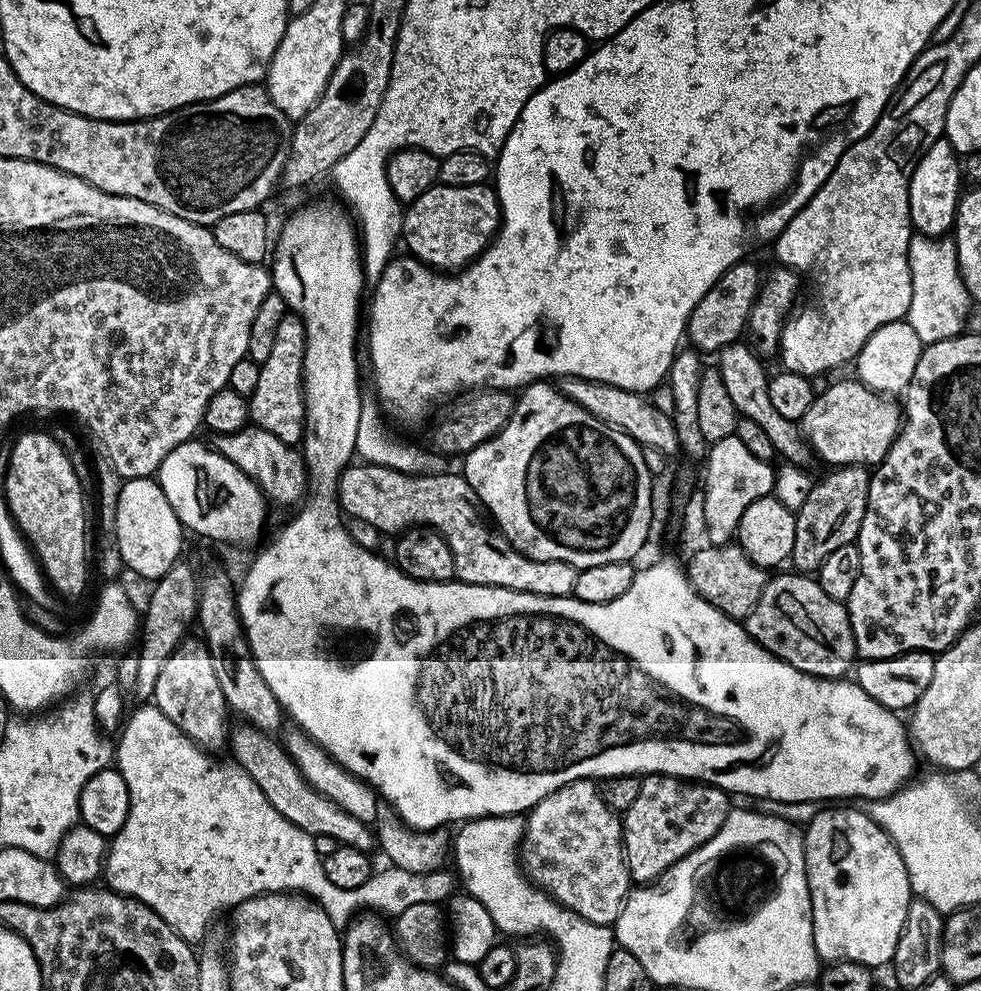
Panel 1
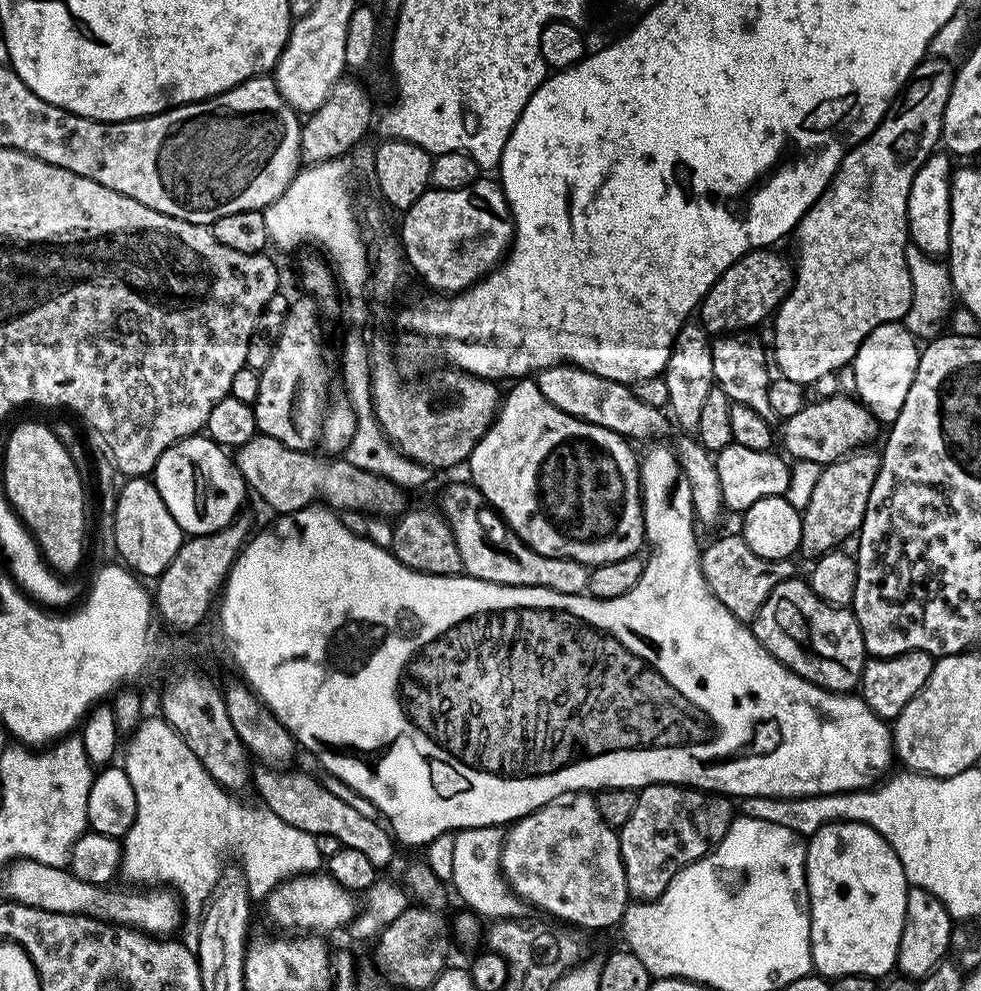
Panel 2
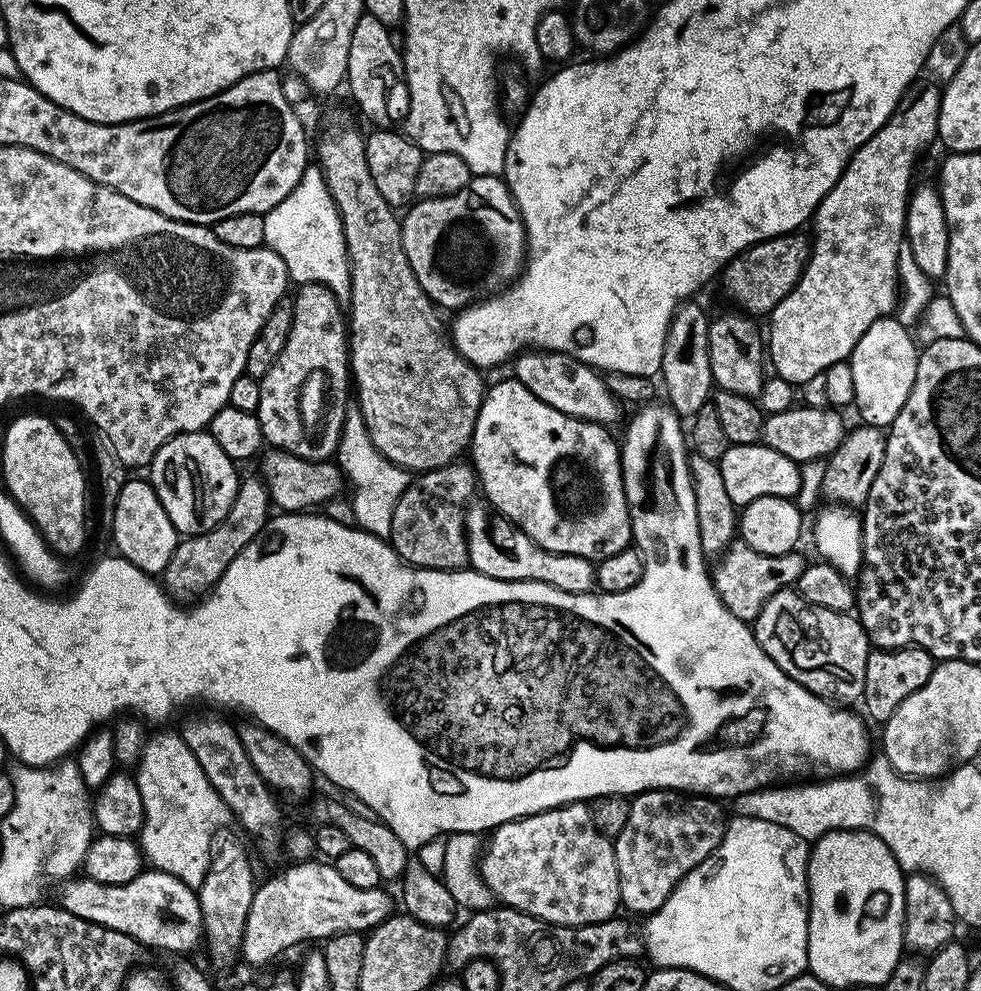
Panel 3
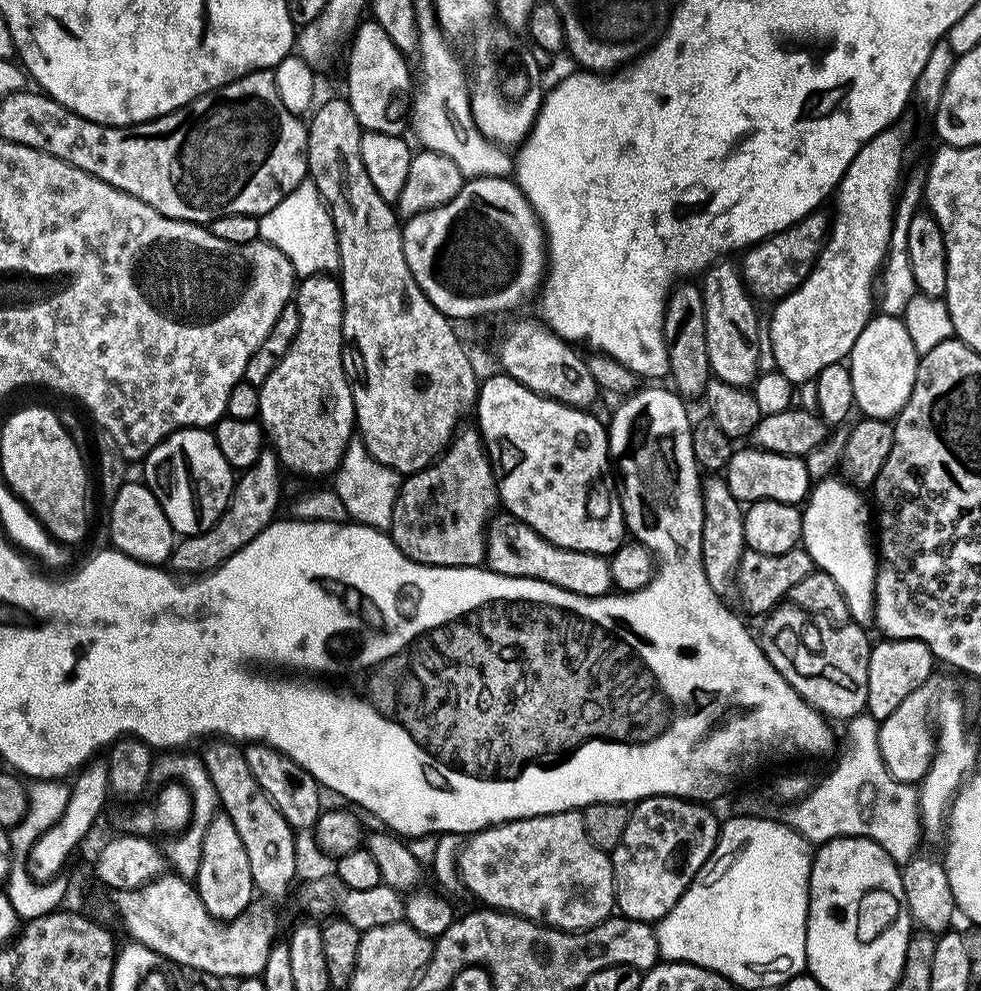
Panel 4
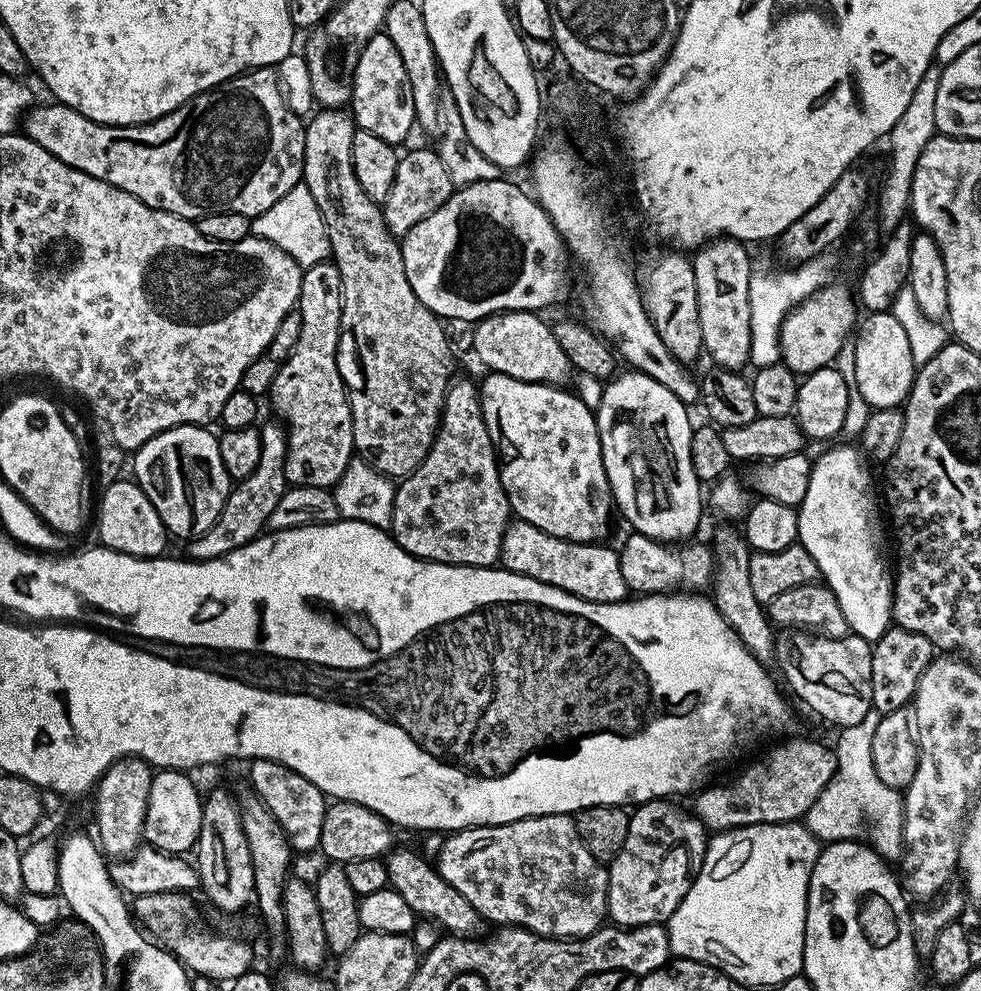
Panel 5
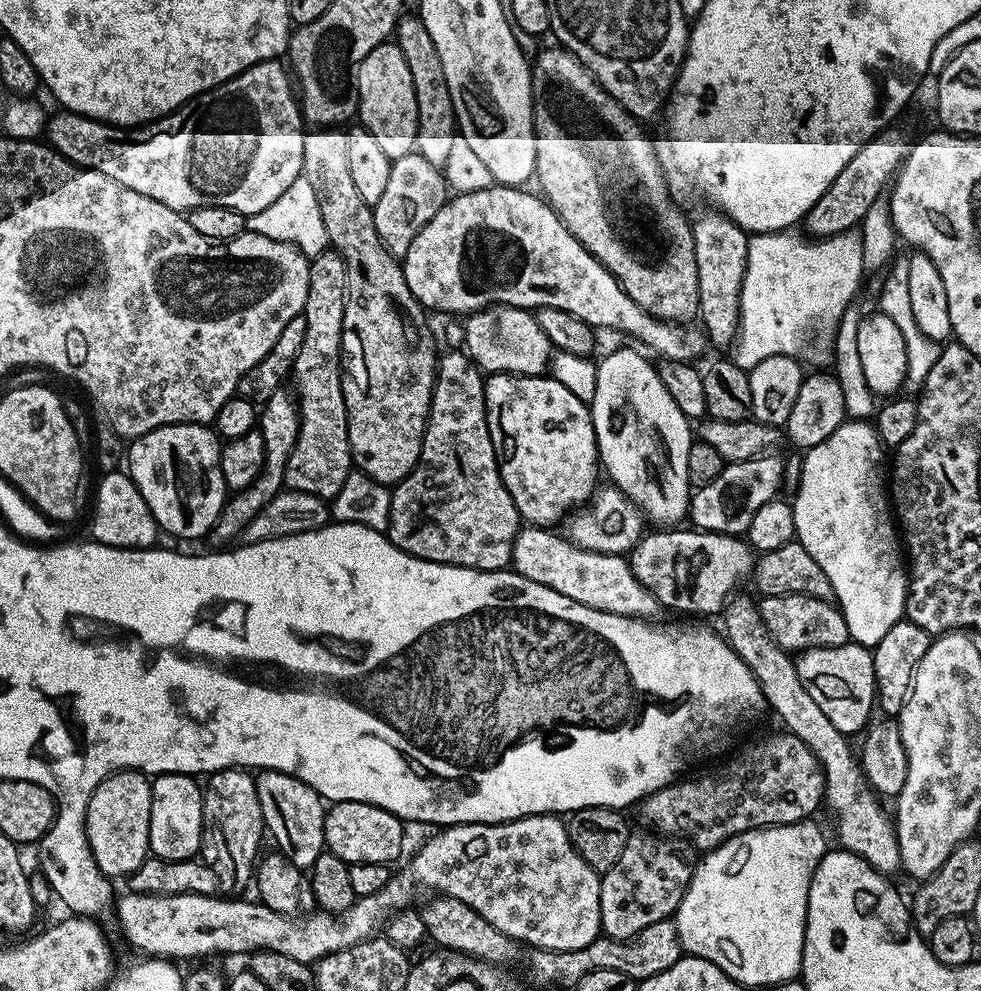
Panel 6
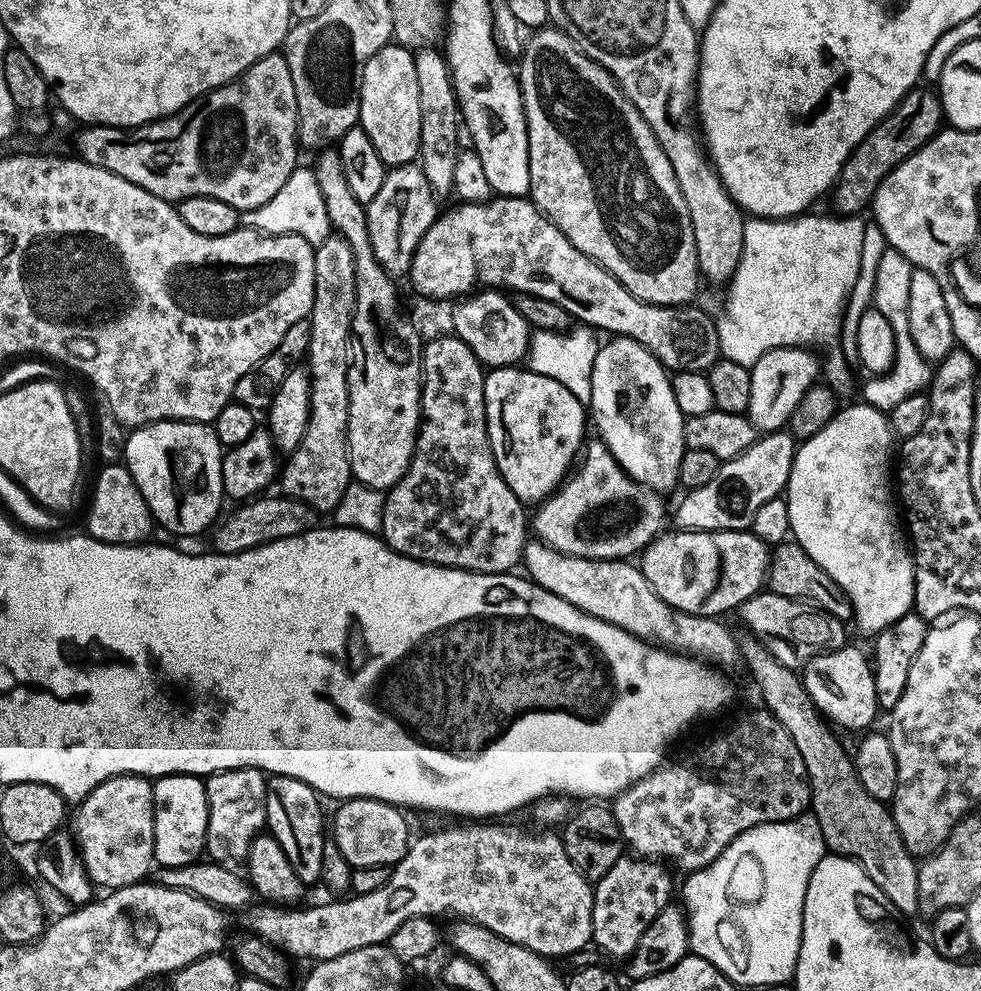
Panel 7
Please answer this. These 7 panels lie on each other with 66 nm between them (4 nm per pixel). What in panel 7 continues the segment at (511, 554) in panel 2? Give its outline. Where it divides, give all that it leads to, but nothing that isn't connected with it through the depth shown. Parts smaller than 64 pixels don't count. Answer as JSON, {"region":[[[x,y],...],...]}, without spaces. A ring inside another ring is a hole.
{"region":[[[532,538],[524,546],[522,568],[525,568],[523,571],[527,573],[533,584],[542,586],[550,594],[558,594],[558,598],[570,602],[578,610],[582,610],[602,622],[610,622],[614,626],[634,634],[640,640],[647,640],[653,646],[659,646],[689,658],[703,658],[716,666],[732,664],[735,660],[741,659],[737,637],[732,637],[731,630],[726,625],[720,624],[724,622],[711,616],[686,614],[682,610],[672,608],[666,602],[662,602],[662,598],[658,598],[658,594],[654,594],[650,582],[646,582],[646,578],[640,573],[639,567],[627,559],[591,560],[590,558],[567,556],[554,550],[548,544]]]}

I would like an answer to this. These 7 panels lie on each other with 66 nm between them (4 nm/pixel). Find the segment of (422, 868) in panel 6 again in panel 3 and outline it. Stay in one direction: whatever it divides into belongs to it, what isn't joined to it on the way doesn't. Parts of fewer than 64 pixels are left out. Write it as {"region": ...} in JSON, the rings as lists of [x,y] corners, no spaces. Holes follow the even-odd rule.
{"region":[[[577,802],[564,804],[561,808],[547,808],[544,812],[499,824],[491,829],[488,838],[478,861],[478,871],[484,885],[501,905],[516,908],[551,924],[571,928],[613,919],[619,913],[616,911],[621,911],[616,845],[596,829],[591,807],[587,803]]]}

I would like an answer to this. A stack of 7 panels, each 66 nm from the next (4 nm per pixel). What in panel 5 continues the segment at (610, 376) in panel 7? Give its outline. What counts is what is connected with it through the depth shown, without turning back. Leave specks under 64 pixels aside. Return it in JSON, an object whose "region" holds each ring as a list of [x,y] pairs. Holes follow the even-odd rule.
{"region":[[[624,370],[619,374],[613,375],[611,379],[603,385],[601,394],[601,404],[594,411],[596,417],[596,429],[600,435],[600,445],[602,446],[602,458],[604,459],[604,473],[608,479],[608,485],[612,487],[612,499],[618,512],[628,519],[629,529],[632,532],[641,532],[644,536],[649,536],[661,542],[684,542],[696,532],[696,527],[700,524],[700,488],[702,481],[694,474],[694,466],[690,458],[690,442],[692,441],[693,421],[688,421],[689,409],[674,394],[670,394],[670,390],[666,390],[666,386],[662,386],[662,382],[654,382],[654,378],[650,378],[645,372],[637,372],[635,370]]]}

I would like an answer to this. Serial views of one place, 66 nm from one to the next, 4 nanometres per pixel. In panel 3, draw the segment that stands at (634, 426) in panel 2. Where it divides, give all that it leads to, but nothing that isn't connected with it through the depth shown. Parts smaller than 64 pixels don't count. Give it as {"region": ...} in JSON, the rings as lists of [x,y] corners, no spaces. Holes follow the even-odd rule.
{"region":[[[528,350],[515,357],[515,379],[521,380],[546,406],[562,410],[562,414],[579,420],[589,420],[592,424],[612,426],[620,416],[621,401],[608,388],[608,381],[597,369],[565,352],[541,352]]]}

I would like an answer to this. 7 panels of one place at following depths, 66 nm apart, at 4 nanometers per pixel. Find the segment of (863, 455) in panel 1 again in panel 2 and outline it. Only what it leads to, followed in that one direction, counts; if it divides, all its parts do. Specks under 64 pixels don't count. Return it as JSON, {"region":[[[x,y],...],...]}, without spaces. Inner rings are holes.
{"region":[[[835,394],[825,400],[805,403],[798,414],[787,417],[784,424],[784,448],[793,461],[809,460],[821,466],[842,459],[848,452],[871,445],[876,436],[877,417],[871,408],[851,395]]]}

